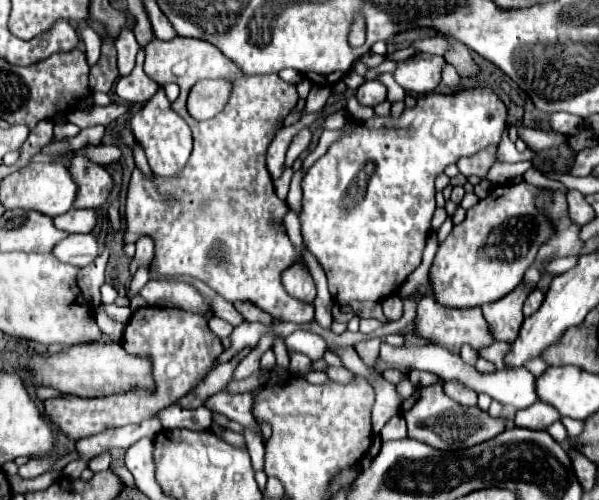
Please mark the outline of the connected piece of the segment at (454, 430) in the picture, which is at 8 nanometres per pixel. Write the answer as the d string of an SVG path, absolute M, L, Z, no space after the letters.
M439 383L417 387L413 397L401 405L401 413L407 421L407 431L411 439L417 439L441 451L457 451L479 445L499 435L507 425L501 417L493 419L489 417L489 413L483 413L479 407L463 407L455 403L443 393L443 387Z

